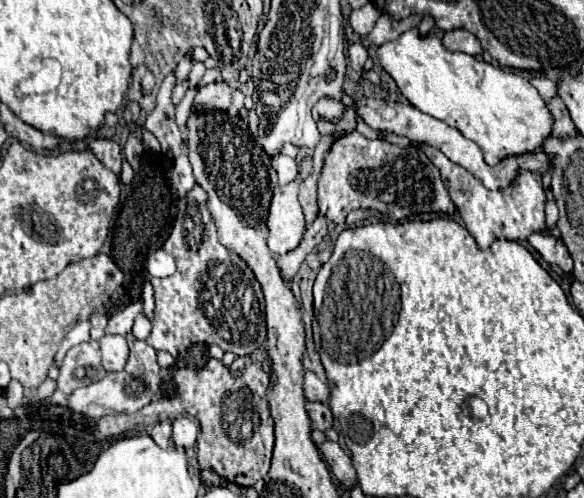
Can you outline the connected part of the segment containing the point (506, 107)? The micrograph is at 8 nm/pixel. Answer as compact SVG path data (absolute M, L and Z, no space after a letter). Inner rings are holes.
M408 30L398 40L378 46L378 56L382 68L396 80L398 88L410 100L410 104L446 122L448 126L458 128L466 138L474 140L480 146L488 166L496 166L506 156L536 150L552 134L554 118L538 90L526 78L514 72L504 72L502 68L494 68L492 64L478 60L476 56L470 56L466 52L450 52L436 36L420 38L418 30Z

